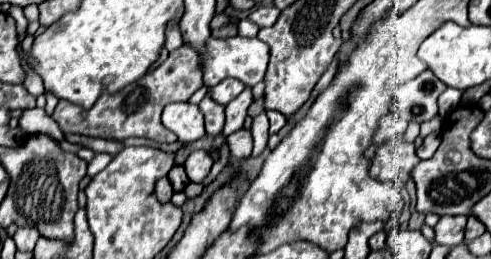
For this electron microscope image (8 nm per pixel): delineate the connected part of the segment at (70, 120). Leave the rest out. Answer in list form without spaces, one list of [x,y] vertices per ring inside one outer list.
[[[183,45],[177,51],[171,51],[157,69],[147,71],[147,75],[143,75],[135,83],[117,93],[103,93],[91,109],[83,109],[81,105],[73,105],[69,101],[59,101],[53,119],[59,123],[63,133],[101,137],[109,141],[145,137],[157,143],[175,143],[177,137],[161,123],[163,107],[173,101],[189,101],[189,97],[201,87],[203,81],[199,69],[199,53],[193,51],[189,45]]]

